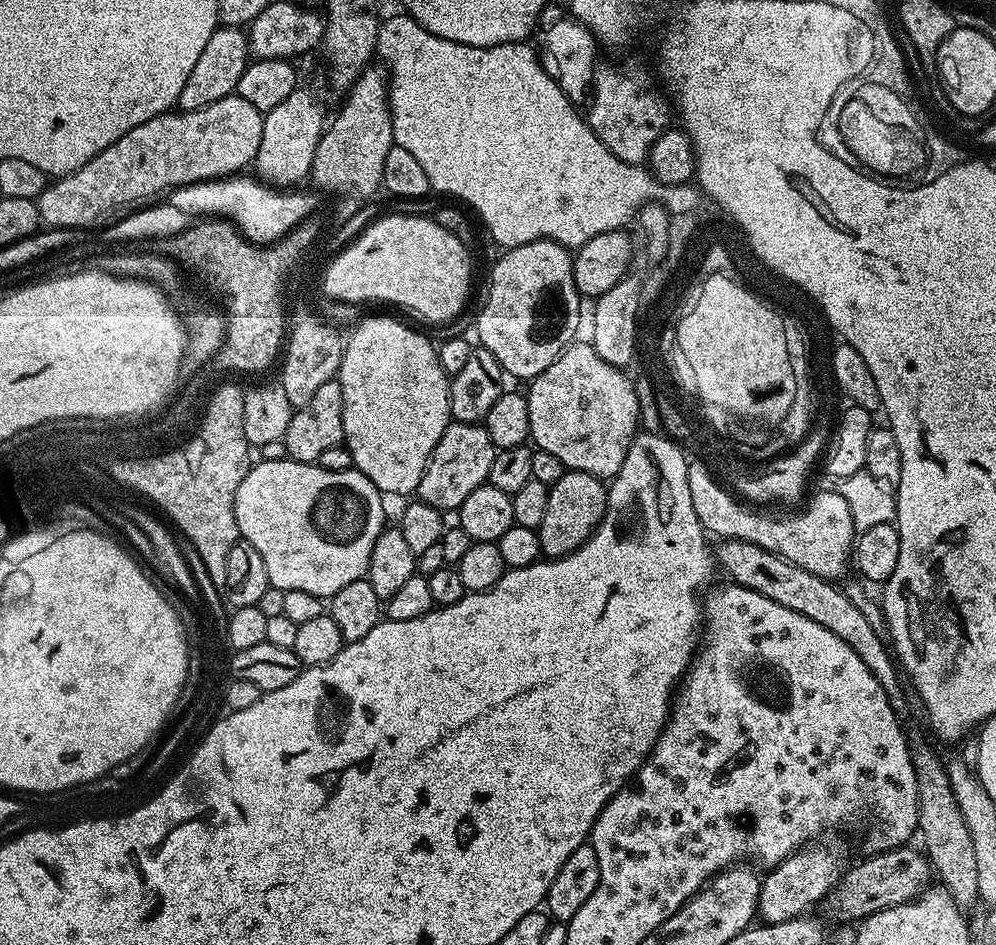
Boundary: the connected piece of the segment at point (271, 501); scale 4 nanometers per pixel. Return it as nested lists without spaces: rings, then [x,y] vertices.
[[[285,458],[283,460],[261,459],[260,464],[249,467],[242,486],[234,502],[234,514],[238,522],[240,539],[244,540],[266,562],[268,583],[283,592],[306,590],[321,598],[330,598],[347,586],[349,582],[365,579],[370,566],[370,554],[374,554],[374,544],[384,532],[385,497],[366,478],[366,474],[355,468],[346,470],[326,470],[319,463],[304,464],[301,460]]]

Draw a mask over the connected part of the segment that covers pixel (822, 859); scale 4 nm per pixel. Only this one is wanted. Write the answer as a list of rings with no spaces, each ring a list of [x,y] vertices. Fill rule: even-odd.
[[[820,838],[809,842],[771,869],[760,881],[760,897],[756,907],[759,919],[765,924],[786,922],[815,909],[849,867],[848,852],[840,840]]]

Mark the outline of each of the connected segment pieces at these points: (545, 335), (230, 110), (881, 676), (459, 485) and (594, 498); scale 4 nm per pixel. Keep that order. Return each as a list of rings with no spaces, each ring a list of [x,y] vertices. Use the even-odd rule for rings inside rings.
[[[553,240],[526,242],[517,248],[507,249],[503,255],[504,257],[492,268],[492,277],[488,280],[488,297],[485,298],[484,305],[481,306],[480,313],[476,316],[476,332],[480,335],[479,343],[486,350],[490,350],[490,354],[494,354],[494,358],[498,358],[498,362],[503,366],[505,373],[509,377],[514,376],[513,378],[517,381],[530,382],[535,376],[542,374],[542,370],[546,370],[546,366],[550,366],[550,362],[557,360],[563,354],[565,348],[577,339],[576,331],[580,328],[580,303],[582,303],[582,297],[574,282],[574,270],[572,269],[574,256],[569,249],[562,247],[561,244]]]
[[[230,95],[202,106],[202,110],[169,110],[142,126],[134,126],[86,166],[53,179],[35,201],[41,221],[49,229],[96,228],[126,218],[137,208],[155,201],[159,192],[185,184],[217,180],[243,173],[253,163],[262,143],[264,113],[254,110],[246,98]]]
[[[726,540],[721,541],[718,546],[714,550],[715,563],[719,569],[721,566],[728,573],[727,579],[731,583],[741,584],[744,588],[754,590],[770,598],[770,602],[778,602],[778,606],[786,606],[786,610],[794,610],[818,622],[818,626],[826,626],[826,630],[838,634],[838,638],[842,638],[842,642],[846,642],[846,646],[850,646],[850,650],[854,650],[854,654],[858,654],[858,658],[862,658],[862,662],[870,666],[870,674],[874,674],[882,690],[886,690],[890,710],[894,710],[900,723],[907,726],[908,749],[912,751],[912,765],[914,774],[918,778],[918,806],[920,807],[918,836],[919,839],[924,839],[923,851],[938,880],[940,876],[939,883],[950,894],[950,898],[954,898],[954,902],[961,910],[968,910],[968,907],[972,903],[975,905],[980,898],[978,858],[974,855],[974,842],[970,842],[970,830],[966,830],[964,815],[958,810],[958,802],[954,802],[945,761],[943,759],[940,761],[932,753],[931,746],[924,738],[923,730],[916,724],[910,724],[912,704],[908,701],[909,693],[902,681],[901,671],[886,645],[885,637],[877,628],[870,626],[870,622],[866,622],[862,610],[858,610],[858,606],[850,602],[847,591],[843,587],[836,588],[840,586],[833,581],[818,578],[818,574],[810,574],[810,570],[794,566],[781,556],[770,554],[769,551],[760,546],[754,546],[753,543]]]
[[[449,423],[438,446],[434,446],[415,495],[422,502],[439,508],[445,514],[455,513],[472,491],[488,483],[490,466],[494,463],[497,451],[494,442],[490,442],[490,434],[484,429],[483,423]]]
[[[566,470],[558,482],[551,484],[546,498],[546,515],[539,528],[540,551],[545,557],[559,558],[578,550],[591,538],[596,525],[608,509],[608,484],[594,474]]]

